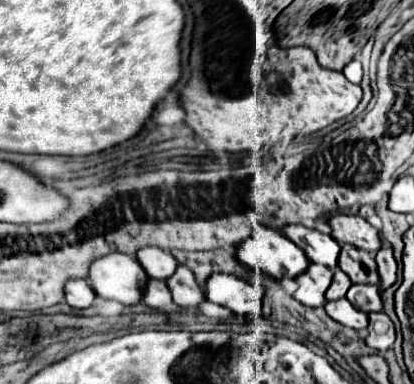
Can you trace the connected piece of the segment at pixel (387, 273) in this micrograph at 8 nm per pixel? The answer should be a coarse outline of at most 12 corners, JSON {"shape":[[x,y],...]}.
{"shape":[[378,250],[376,264],[380,290],[396,282],[392,250]]}

